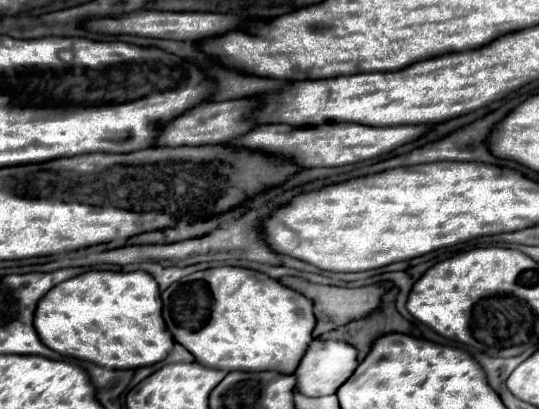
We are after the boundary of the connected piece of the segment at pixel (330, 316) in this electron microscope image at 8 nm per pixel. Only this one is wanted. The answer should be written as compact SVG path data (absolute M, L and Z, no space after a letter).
M282 277L280 283L302 293L304 297L308 297L314 303L314 315L316 315L316 329L312 333L314 337L320 337L326 331L332 331L336 327L342 327L342 325L354 321L354 319L362 319L362 317L370 315L380 305L380 299L384 295L384 289L380 285L366 285L366 287L358 287L358 289L348 289L348 287L314 285L304 279L298 279L298 277Z

